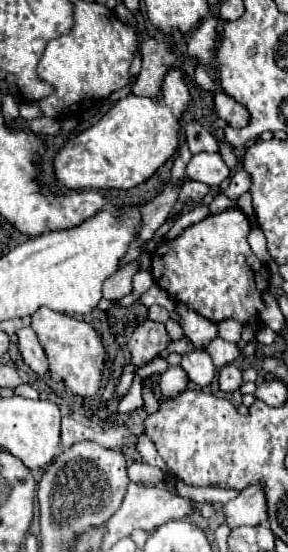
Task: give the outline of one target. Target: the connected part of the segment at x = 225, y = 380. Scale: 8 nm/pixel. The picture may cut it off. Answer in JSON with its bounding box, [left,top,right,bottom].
[218,364,242,392]

